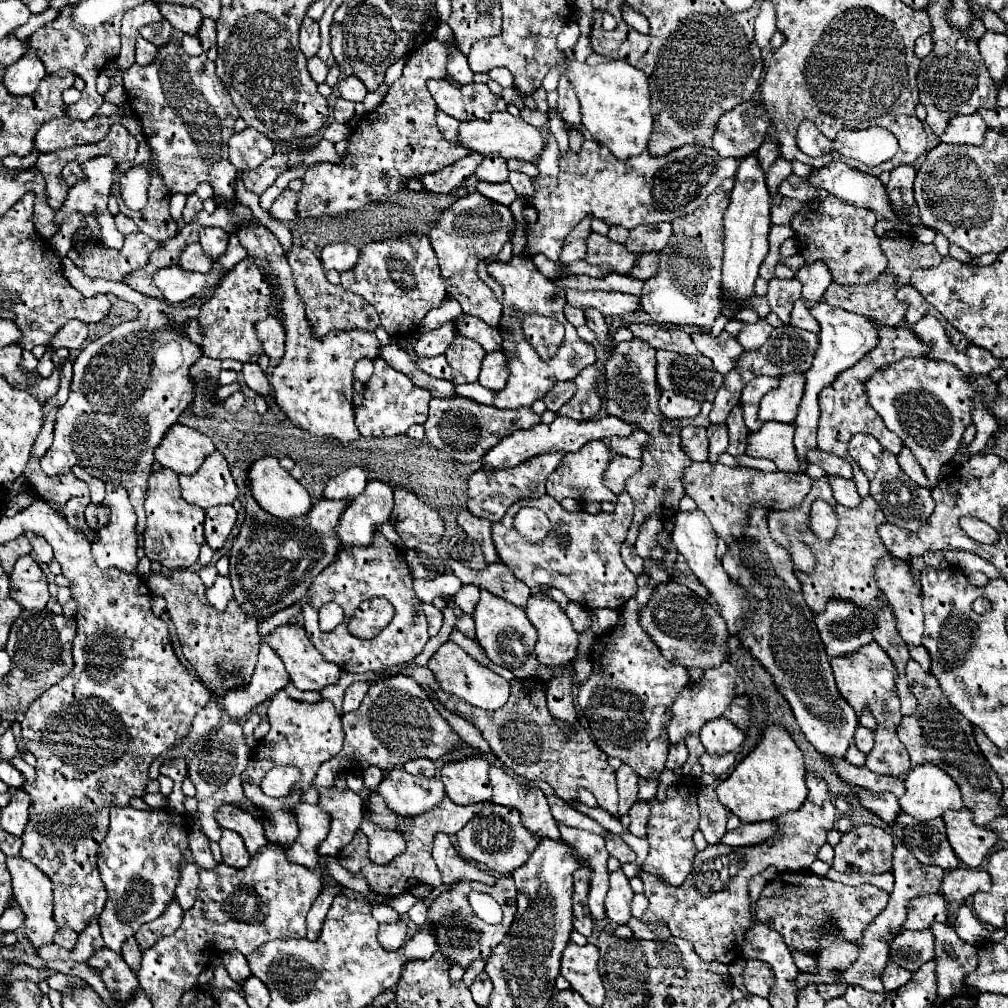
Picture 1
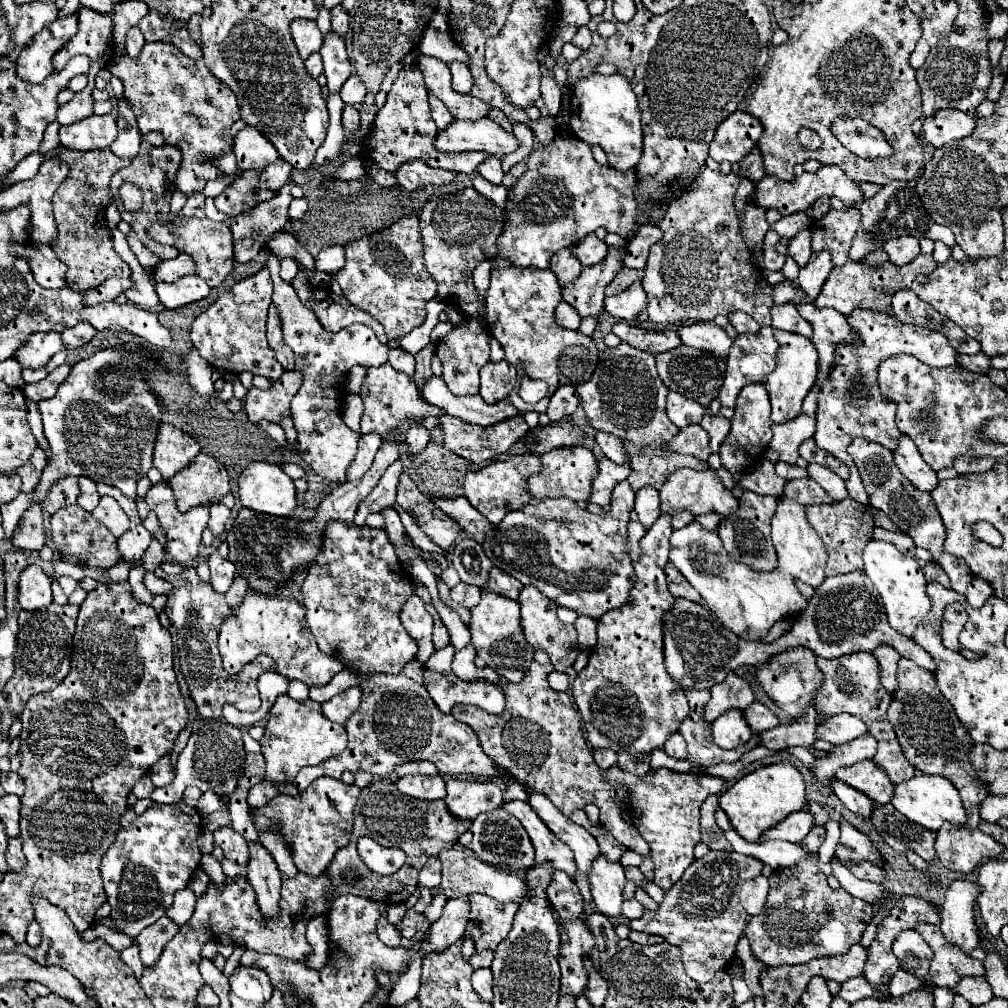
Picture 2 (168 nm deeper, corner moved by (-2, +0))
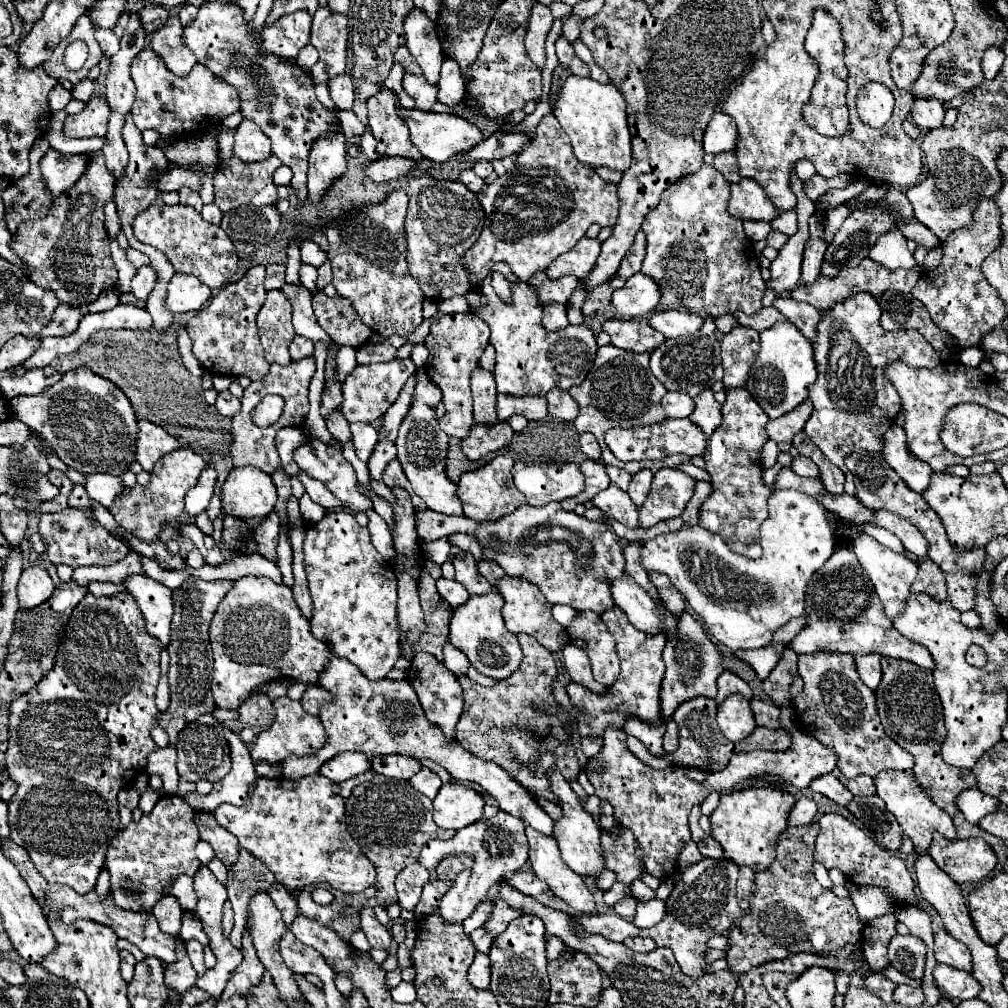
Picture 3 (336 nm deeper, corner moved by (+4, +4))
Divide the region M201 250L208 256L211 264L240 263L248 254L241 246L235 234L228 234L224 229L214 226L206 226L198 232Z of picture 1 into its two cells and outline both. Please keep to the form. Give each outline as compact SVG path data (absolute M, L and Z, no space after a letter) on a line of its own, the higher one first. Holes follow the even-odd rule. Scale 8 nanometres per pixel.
M206 226L200 229L198 236L197 242L200 243L204 255L208 256L209 262L219 264L219 257L224 255L227 248L228 232L220 227Z
M229 234L226 251L224 255L219 257L219 263L234 263L234 265L236 265L247 257L248 254L246 254L244 247L241 246L237 236L235 234Z

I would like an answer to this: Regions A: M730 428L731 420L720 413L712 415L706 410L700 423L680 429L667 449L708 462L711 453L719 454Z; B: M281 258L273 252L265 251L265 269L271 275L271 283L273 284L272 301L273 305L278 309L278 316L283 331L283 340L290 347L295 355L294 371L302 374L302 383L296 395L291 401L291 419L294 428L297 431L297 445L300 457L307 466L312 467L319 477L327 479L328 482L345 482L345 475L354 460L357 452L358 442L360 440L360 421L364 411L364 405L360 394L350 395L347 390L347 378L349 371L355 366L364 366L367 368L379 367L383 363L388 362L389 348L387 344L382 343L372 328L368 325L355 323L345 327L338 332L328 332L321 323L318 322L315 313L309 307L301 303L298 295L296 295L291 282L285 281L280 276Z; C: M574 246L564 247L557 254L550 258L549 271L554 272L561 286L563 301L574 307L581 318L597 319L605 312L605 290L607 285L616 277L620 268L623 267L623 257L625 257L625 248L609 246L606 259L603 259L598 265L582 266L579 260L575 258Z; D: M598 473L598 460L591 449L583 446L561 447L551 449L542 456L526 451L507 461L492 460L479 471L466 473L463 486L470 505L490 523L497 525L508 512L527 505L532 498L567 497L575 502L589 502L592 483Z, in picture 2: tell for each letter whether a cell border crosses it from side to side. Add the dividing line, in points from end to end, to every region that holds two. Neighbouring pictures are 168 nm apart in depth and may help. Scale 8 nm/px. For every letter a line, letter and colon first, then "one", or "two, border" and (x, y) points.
A: two, border (699, 423), (706, 431), (708, 446), (711, 452)
B: two, border (348, 394), (344, 398), (342, 419), (348, 426), (360, 433)
C: two, border (583, 266), (576, 278), (561, 286)
D: two, border (540, 456), (541, 469), (528, 479), (527, 488), (533, 497)

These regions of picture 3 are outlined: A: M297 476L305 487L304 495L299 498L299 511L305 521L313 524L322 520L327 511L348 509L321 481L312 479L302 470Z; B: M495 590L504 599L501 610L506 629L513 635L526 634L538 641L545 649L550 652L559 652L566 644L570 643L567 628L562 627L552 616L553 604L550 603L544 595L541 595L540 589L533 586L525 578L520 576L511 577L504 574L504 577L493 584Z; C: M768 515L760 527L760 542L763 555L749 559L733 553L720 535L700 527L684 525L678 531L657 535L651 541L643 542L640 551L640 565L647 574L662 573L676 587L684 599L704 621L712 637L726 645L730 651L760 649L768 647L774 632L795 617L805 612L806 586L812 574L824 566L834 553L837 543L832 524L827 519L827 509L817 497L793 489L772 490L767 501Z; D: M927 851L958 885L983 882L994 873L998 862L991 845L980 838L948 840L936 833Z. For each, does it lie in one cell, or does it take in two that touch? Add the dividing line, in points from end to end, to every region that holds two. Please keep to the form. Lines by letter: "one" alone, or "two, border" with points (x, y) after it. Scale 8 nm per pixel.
A: two, border (305, 491), (315, 502), (321, 504), (327, 510)
B: one
C: one
D: one

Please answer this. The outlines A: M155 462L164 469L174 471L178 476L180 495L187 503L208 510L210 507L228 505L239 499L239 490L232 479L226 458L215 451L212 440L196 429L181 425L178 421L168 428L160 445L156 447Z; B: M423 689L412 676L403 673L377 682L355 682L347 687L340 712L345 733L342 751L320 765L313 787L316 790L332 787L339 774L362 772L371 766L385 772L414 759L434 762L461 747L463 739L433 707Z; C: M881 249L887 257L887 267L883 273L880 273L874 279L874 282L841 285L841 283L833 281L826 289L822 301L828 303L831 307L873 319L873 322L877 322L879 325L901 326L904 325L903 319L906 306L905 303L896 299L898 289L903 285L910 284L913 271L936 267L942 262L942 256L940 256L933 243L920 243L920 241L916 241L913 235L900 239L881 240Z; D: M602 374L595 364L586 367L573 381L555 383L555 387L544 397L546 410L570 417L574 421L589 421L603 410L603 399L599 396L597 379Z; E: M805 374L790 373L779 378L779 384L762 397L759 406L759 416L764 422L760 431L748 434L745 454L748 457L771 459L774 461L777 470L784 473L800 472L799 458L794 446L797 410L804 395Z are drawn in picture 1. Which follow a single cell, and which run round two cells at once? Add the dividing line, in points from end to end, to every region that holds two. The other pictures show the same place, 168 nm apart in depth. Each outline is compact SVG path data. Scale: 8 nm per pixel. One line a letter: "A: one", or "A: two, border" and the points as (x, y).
A: two, border (214, 449), (194, 472), (190, 474), (177, 474)
B: two, border (371, 682), (360, 704), (354, 710), (342, 715)
C: one
D: two, border (574, 380), (576, 390), (557, 412)
E: two, border (764, 422), (773, 420), (793, 424)

